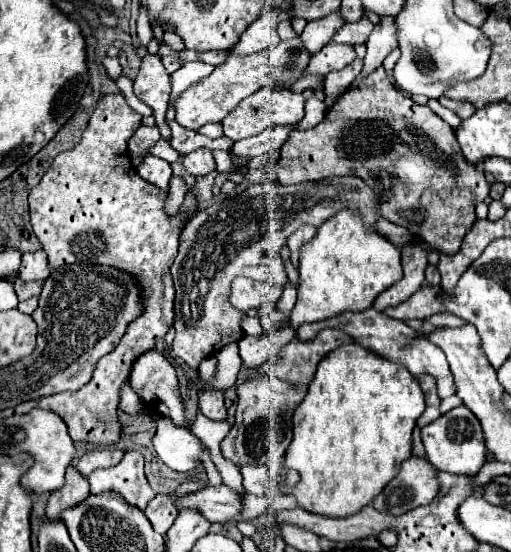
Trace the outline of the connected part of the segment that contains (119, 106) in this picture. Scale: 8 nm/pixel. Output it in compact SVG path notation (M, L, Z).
M122 94L102 96L82 132L80 144L58 154L40 184L28 196L32 228L48 254L48 262L44 250L24 254L20 266L22 280L44 282L50 268L74 262L96 262L130 272L144 292L144 314L128 326L120 344L100 358L88 386L80 388L76 394L64 392L16 406L18 414L28 414L32 408L50 410L66 422L72 440L100 446L110 446L120 440L116 406L118 392L126 384L128 366L132 366L136 354L154 348L174 322L174 286L170 266L178 250L182 216L166 216L164 202L168 194L160 194L160 190L144 182L128 158L128 140L138 130L140 120L142 116L124 102Z

